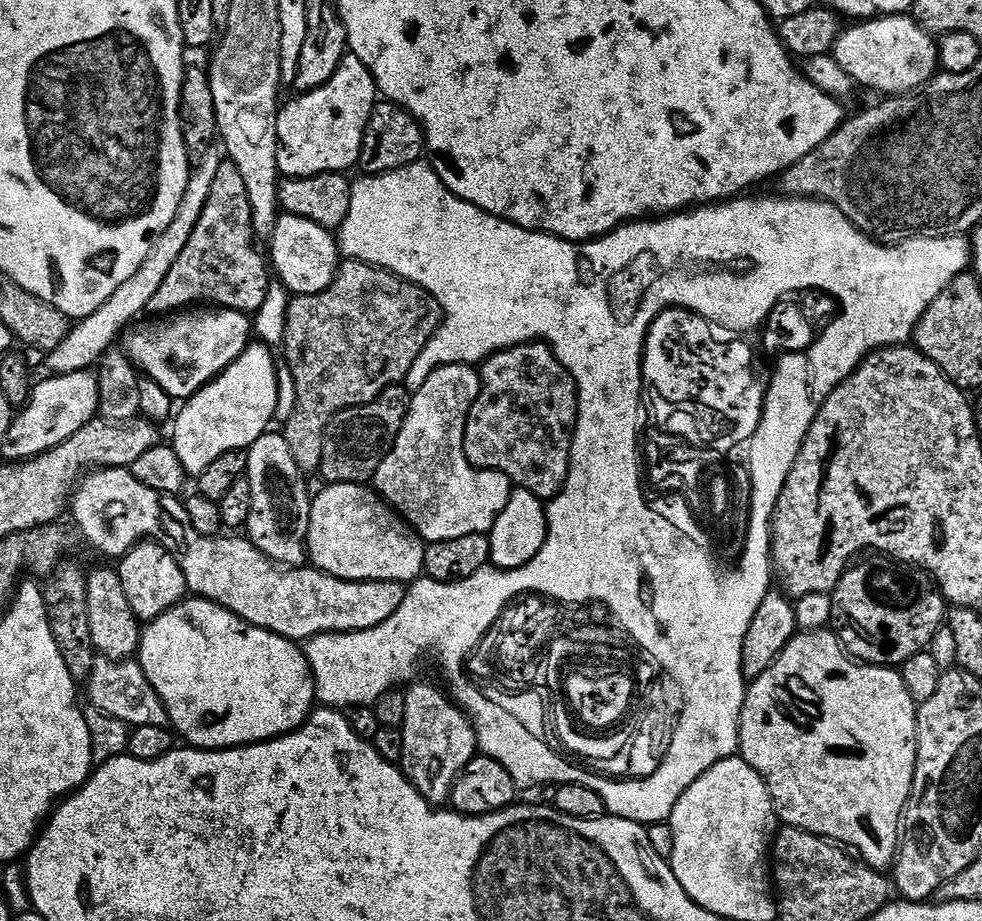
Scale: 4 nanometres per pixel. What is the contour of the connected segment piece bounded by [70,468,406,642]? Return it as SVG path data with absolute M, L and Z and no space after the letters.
M101 468L87 473L77 483L70 496L72 520L80 527L80 532L104 556L123 558L138 543L148 541L161 544L178 562L188 583L189 593L201 600L213 600L226 610L230 610L247 624L270 630L287 640L307 642L323 632L357 632L370 630L381 624L402 606L405 585L381 580L340 580L328 572L321 572L315 566L285 567L271 560L240 534L203 536L190 526L183 503L175 495L150 490L134 478L128 468Z

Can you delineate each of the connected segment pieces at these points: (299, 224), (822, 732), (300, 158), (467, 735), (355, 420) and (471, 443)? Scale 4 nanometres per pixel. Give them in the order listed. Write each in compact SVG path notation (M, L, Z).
M287 214L277 215L276 224L272 228L270 243L272 243L271 271L274 273L275 279L277 276L292 291L293 297L322 294L334 282L336 269L342 263L342 253L337 237L329 229L318 226L318 222L310 222L306 218Z
M821 630L819 632L800 632L792 637L792 640L777 653L776 658L765 669L755 677L757 680L747 685L744 693L744 704L740 707L740 746L738 749L739 755L746 763L754 769L764 780L764 784L768 787L768 793L772 799L772 806L777 817L784 819L783 823L790 828L800 828L803 832L813 832L815 836L823 836L826 840L831 840L837 845L843 846L845 849L851 850L863 863L867 864L873 870L888 870L891 869L898 847L898 837L900 835L900 816L904 813L904 803L908 801L908 795L912 793L912 775L916 769L916 710L918 707L917 701L913 700L910 690L906 690L906 686L902 682L899 671L892 666L877 666L874 664L865 664L857 662L853 657L845 654L842 651L842 645L836 638L836 633L831 630Z
M345 55L334 74L313 92L295 97L276 113L276 166L281 177L347 173L360 162L366 122L378 103L376 83L358 57Z
M432 684L407 685L404 700L402 699L402 723L399 725L398 767L404 777L416 788L422 798L433 806L444 806L449 803L452 795L452 784L460 771L477 755L478 745L476 732L473 731L471 721L459 708L447 691L439 692Z
M393 386L382 390L378 398L342 410L324 427L318 440L320 466L318 476L330 484L364 484L371 481L380 465L380 457L391 448L408 413L409 389Z
M543 342L531 344L516 344L513 348L504 348L501 352L495 352L483 361L478 368L480 374L480 393L473 402L471 410L468 411L468 421L464 427L464 457L474 465L475 468L489 468L491 472L500 472L508 477L516 488L524 488L530 494L543 502L551 502L552 499L564 489L564 483L568 477L568 463L572 457L572 433L576 426L576 383L572 375L558 362L558 358L552 349Z

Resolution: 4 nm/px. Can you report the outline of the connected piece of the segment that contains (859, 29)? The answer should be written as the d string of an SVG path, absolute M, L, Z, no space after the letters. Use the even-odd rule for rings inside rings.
M911 15L881 16L857 23L856 28L845 27L836 37L834 55L836 64L857 85L873 88L876 92L884 92L885 97L905 96L908 92L915 92L923 88L938 72L938 44L929 33L925 32Z

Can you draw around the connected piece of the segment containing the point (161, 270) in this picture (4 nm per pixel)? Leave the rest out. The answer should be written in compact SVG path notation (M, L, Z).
M189 175L186 192L178 206L178 212L174 214L174 222L170 222L168 229L156 237L150 254L142 262L134 278L130 278L130 282L122 282L122 286L118 286L118 290L110 294L107 302L98 306L98 310L94 310L94 314L90 314L85 320L75 321L69 327L66 338L58 342L54 351L47 353L46 368L51 375L65 376L75 372L87 372L93 366L99 365L105 354L113 347L112 342L119 338L120 331L131 320L139 321L141 319L139 316L148 312L150 298L154 298L162 282L166 282L166 274L170 274L170 266L178 262L178 254L182 254L186 242L190 242L190 234L194 234L194 226L198 226L198 218L206 206L207 197L207 187L203 183L199 184L196 175Z

